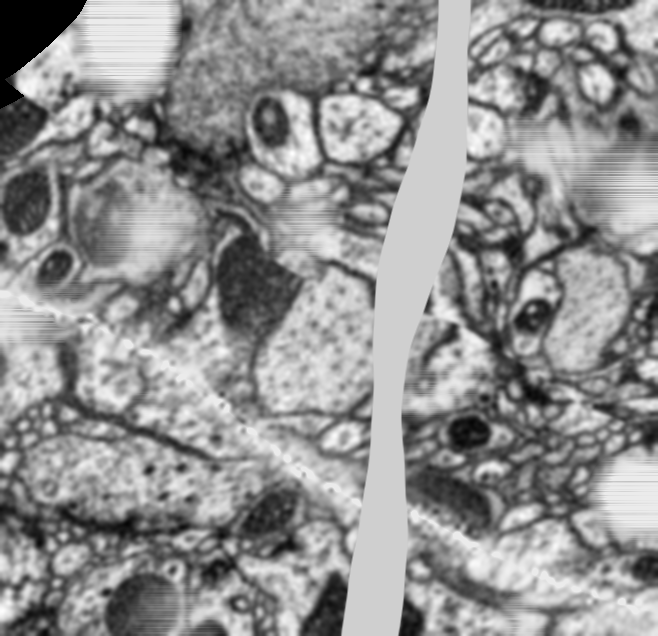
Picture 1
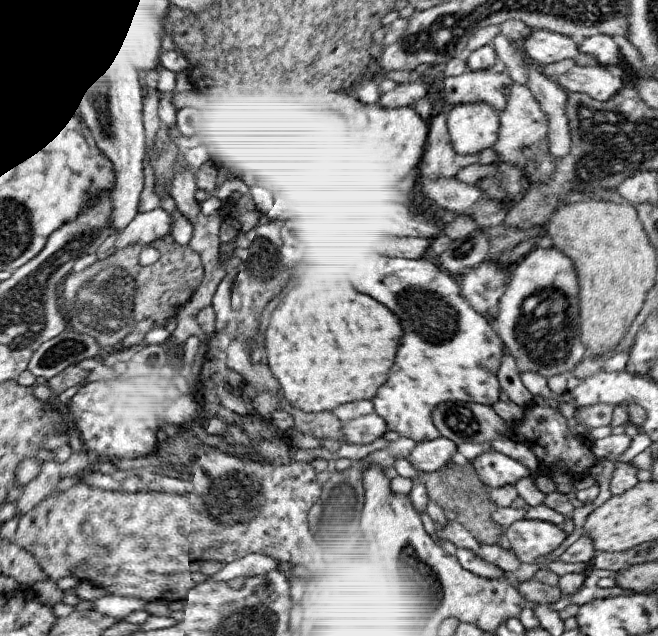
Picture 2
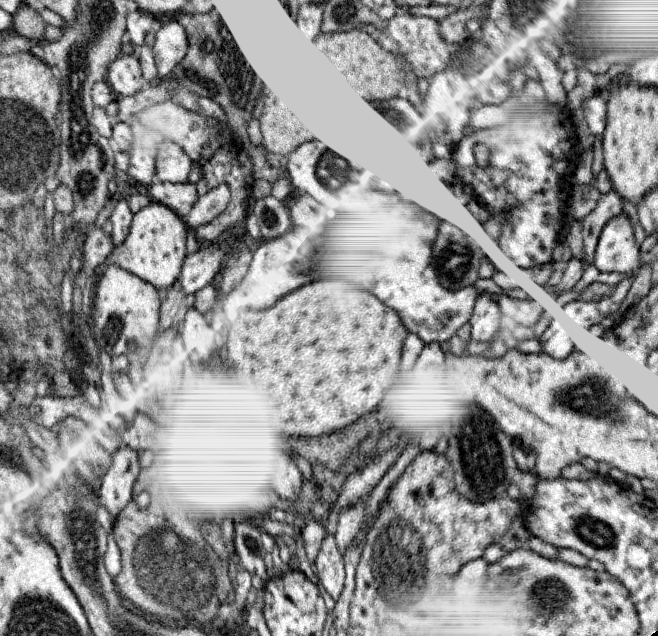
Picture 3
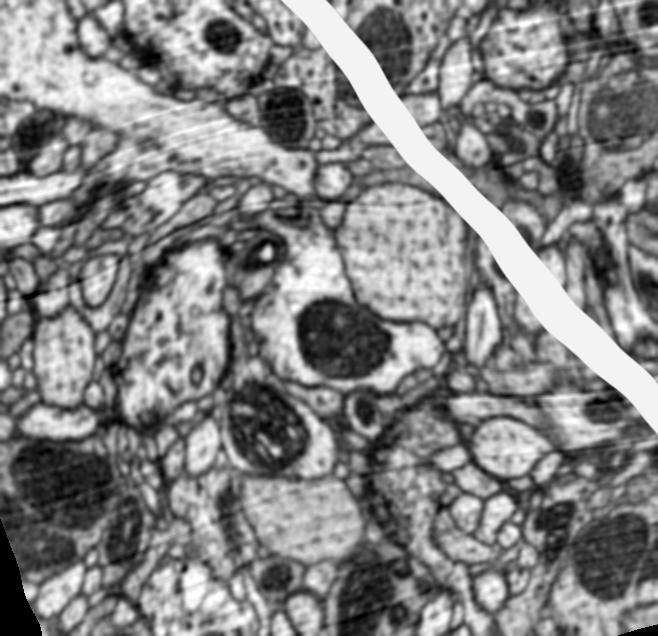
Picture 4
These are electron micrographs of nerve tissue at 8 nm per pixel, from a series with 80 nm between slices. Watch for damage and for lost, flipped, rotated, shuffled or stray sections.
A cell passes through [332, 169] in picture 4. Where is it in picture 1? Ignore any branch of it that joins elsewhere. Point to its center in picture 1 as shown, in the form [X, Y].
[343, 435]

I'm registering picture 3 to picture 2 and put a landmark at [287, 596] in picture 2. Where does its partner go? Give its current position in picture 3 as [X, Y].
[531, 557]

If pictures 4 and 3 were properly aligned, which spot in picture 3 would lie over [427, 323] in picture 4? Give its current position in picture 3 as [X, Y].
[255, 311]

